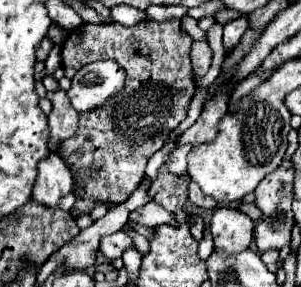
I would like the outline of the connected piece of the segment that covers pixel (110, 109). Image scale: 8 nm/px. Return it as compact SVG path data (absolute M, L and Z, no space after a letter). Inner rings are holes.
M142 20L134 26L122 26L118 22L110 24L82 24L74 28L66 42L62 44L62 66L66 70L69 79L88 62L94 60L116 60L124 70L126 70L126 88L124 92L114 94L108 98L108 102L102 108L90 110L80 114L80 128L76 134L62 144L62 156L74 164L76 170L80 170L80 186L86 190L82 200L76 200L74 210L78 212L90 212L96 202L124 202L136 190L144 176L144 162L160 150L168 134L186 118L188 102L196 90L194 80L192 80L192 66L190 66L190 48L192 48L192 38L182 30L180 20L170 20L170 22L152 22L152 20ZM96 168L96 174L90 176L88 170Z

